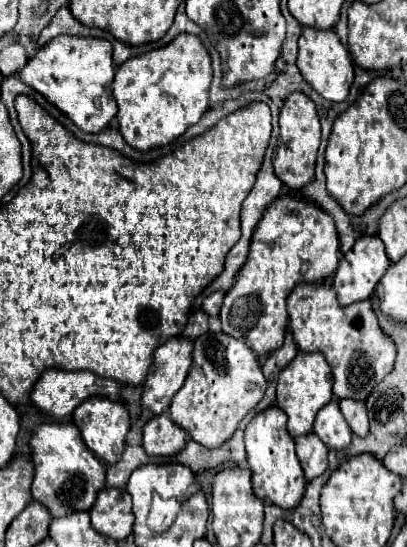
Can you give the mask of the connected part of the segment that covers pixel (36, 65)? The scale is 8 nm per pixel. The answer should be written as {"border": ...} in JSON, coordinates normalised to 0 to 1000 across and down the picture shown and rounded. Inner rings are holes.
{"border":[[[143,64],[123,71],[79,108],[69,108],[44,141],[103,170],[211,243],[251,239],[285,214],[285,185],[270,170],[270,152],[280,144],[270,75],[192,64]]]}

